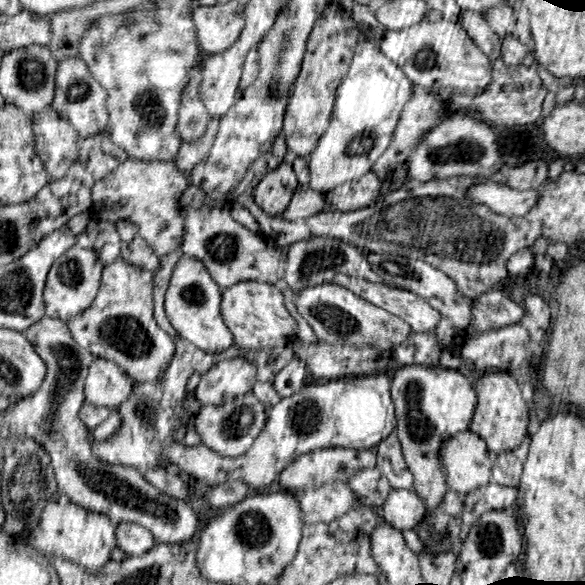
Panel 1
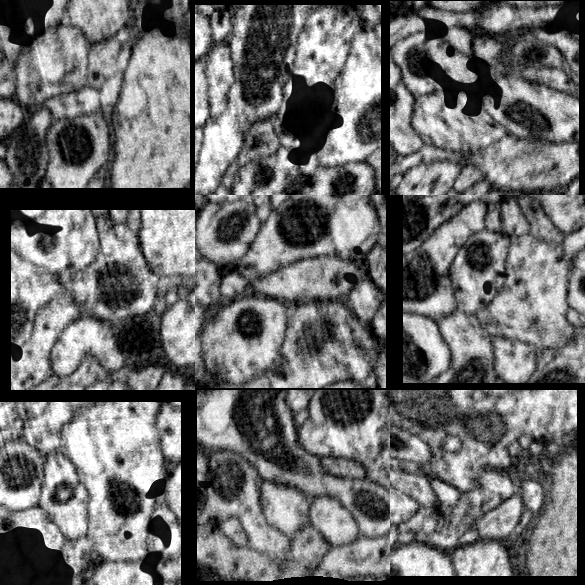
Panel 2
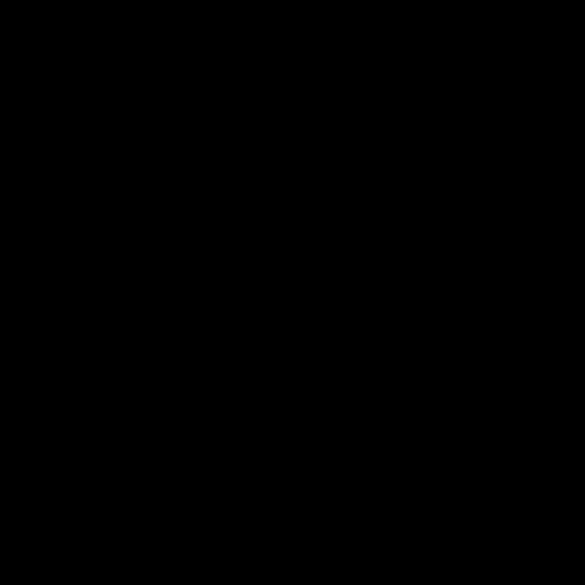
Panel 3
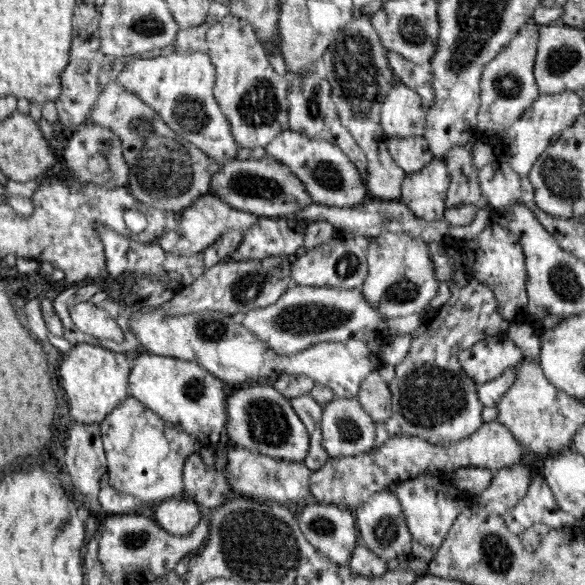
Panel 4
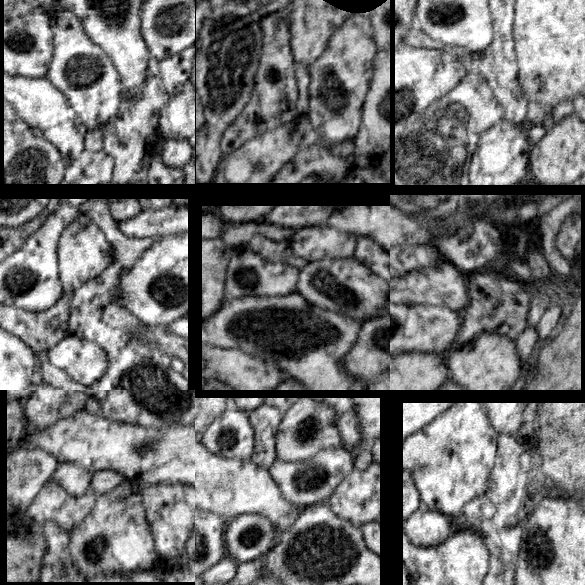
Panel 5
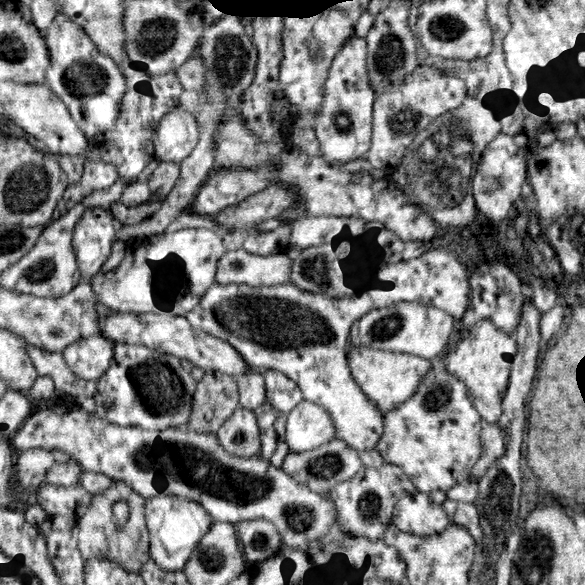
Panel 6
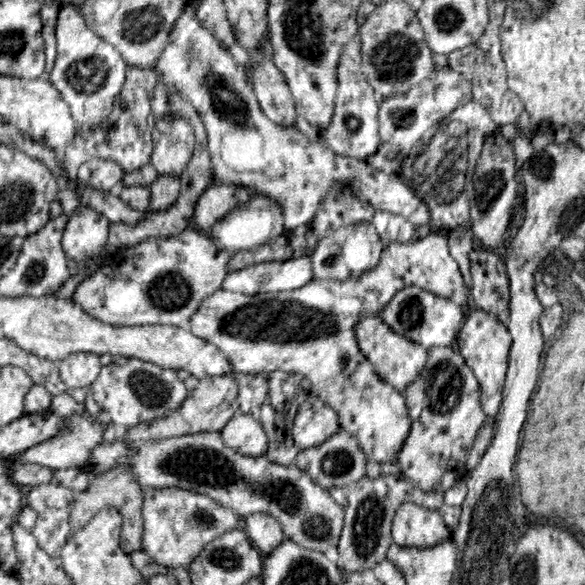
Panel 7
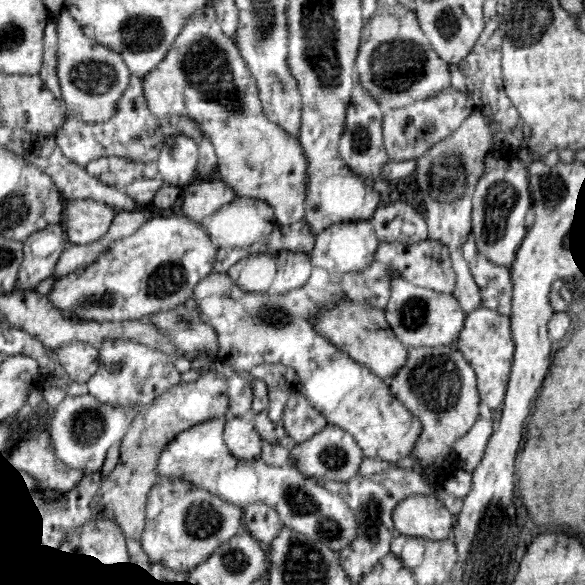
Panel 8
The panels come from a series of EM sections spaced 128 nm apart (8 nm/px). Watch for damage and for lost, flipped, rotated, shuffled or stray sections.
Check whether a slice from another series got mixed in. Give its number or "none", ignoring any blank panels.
none

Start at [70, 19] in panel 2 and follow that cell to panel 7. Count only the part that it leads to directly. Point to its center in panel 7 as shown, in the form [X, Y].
[485, 343]

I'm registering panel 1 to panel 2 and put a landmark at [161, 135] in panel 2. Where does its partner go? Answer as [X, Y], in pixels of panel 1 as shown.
[567, 529]

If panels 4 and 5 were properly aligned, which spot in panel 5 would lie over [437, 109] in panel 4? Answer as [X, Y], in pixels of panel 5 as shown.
[150, 97]

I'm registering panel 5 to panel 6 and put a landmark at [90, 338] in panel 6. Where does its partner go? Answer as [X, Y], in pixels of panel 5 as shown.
[79, 343]

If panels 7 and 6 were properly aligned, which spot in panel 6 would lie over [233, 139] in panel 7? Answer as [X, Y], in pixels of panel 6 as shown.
[233, 145]

